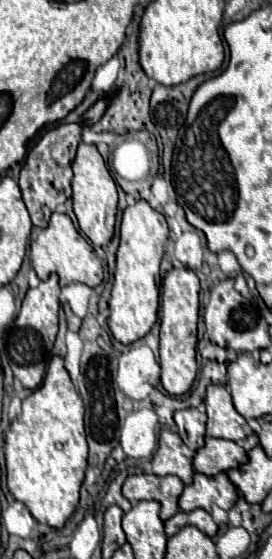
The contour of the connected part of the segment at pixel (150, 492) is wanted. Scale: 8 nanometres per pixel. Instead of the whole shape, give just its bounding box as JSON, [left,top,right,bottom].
[123,475,183,521]

